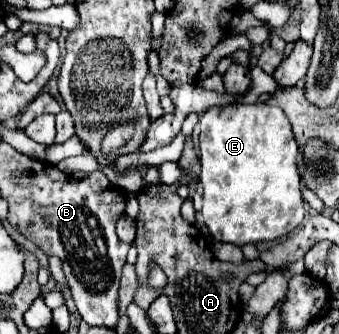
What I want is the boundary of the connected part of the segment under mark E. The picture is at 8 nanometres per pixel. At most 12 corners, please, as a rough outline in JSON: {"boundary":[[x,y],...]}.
{"boundary":[[281,107],[199,117],[203,219],[243,245],[305,215]]}

